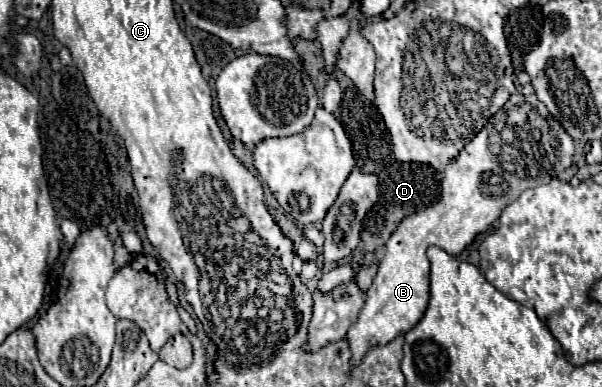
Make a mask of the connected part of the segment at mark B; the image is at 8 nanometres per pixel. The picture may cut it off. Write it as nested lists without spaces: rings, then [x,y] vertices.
[[[510,96],[446,168],[442,198],[424,212],[402,220],[398,230],[386,242],[386,252],[380,260],[378,274],[368,288],[366,304],[346,336],[352,350],[350,364],[360,364],[370,348],[392,342],[398,334],[408,332],[420,322],[430,298],[428,246],[438,246],[448,254],[458,256],[480,232],[488,230],[500,218],[502,210],[526,188],[550,182],[572,166],[572,158],[572,136],[544,108],[544,104],[538,114],[524,96]]]

